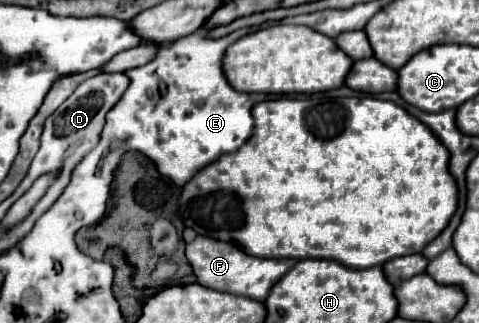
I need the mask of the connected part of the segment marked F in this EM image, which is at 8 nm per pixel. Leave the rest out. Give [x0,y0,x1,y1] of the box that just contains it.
[187,236,297,302]

